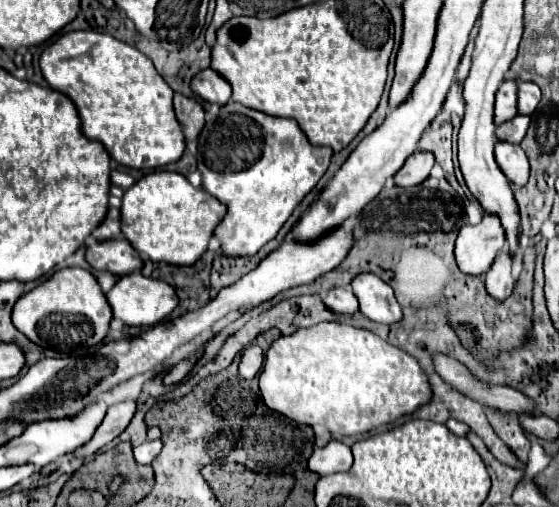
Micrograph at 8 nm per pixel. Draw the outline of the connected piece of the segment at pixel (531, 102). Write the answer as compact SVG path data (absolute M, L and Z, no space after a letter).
M521 81L519 83L519 101L517 109L523 115L531 115L541 101L541 89L533 81Z

